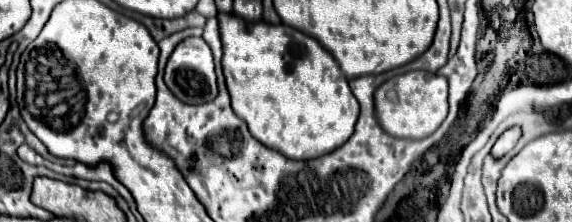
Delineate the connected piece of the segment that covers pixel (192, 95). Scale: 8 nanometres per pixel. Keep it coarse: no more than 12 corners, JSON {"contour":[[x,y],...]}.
{"contour":[[201,37],[175,47],[165,83],[187,105],[217,97],[213,53]]}

